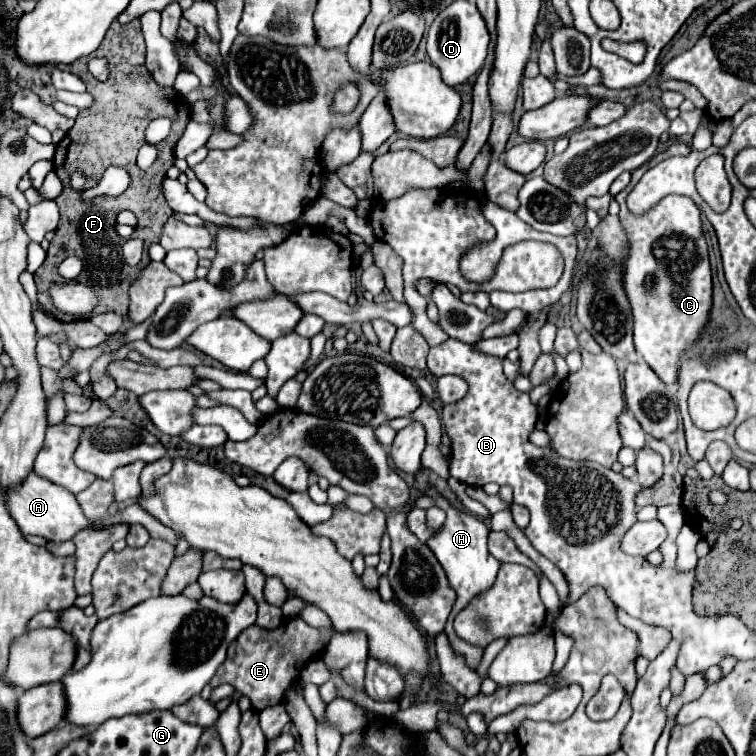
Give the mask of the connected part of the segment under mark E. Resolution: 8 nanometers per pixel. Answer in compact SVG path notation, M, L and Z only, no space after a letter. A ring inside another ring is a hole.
M290 618L284 626L276 630L258 630L258 626L250 626L228 646L228 656L216 670L210 686L230 684L236 692L250 698L254 710L264 710L266 706L280 704L284 700L284 692L298 680L300 668L312 656L320 654L328 644L332 630L318 630L308 626L302 618Z

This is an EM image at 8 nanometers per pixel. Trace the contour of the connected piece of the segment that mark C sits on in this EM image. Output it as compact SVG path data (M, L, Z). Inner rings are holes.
M682 142L672 144L666 152L656 154L648 164L634 170L630 184L614 197L620 204L620 222L630 242L624 288L634 314L636 352L666 384L676 384L680 356L700 338L700 332L710 320L712 272L708 262L708 246L702 234L700 210L690 198L662 198L658 206L638 218L626 208L626 196L648 168L674 154L689 153L690 146Z

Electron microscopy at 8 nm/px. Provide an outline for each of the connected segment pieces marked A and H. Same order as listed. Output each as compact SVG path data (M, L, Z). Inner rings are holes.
M34 472L28 474L18 490L12 490L8 494L8 510L24 536L42 536L50 542L72 540L80 530L94 528L94 524L84 516L72 492L48 482L46 478L38 478Z
M430 486L424 494L434 500L434 506L438 506L438 508L442 508L442 510L446 512L446 520L444 520L442 528L430 538L428 548L436 554L438 562L442 564L442 568L444 568L446 574L448 574L448 580L450 580L452 588L454 588L456 594L458 594L456 604L454 604L452 612L450 612L450 616L448 616L448 622L446 622L444 632L446 632L446 636L448 636L448 640L450 640L452 650L464 658L468 667L475 670L479 666L480 660L482 660L482 652L484 652L484 650L478 648L478 646L472 646L472 644L468 644L468 642L464 642L464 640L460 640L460 638L454 634L452 626L456 614L463 610L474 596L482 594L484 590L488 590L488 586L494 584L496 574L498 574L498 568L500 568L500 562L498 562L498 560L488 552L488 548L486 548L486 540L488 540L488 532L490 532L490 530L488 530L488 526L486 526L482 520L478 520L476 516L472 516L472 514L468 514L468 512L462 512L462 510L458 510L458 508L452 508L450 502L444 500L434 486Z

